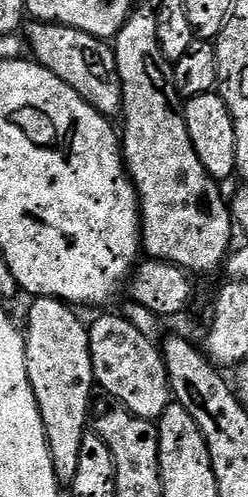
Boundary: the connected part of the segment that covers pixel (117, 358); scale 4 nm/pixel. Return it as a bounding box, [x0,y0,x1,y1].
[88,315,174,420]

